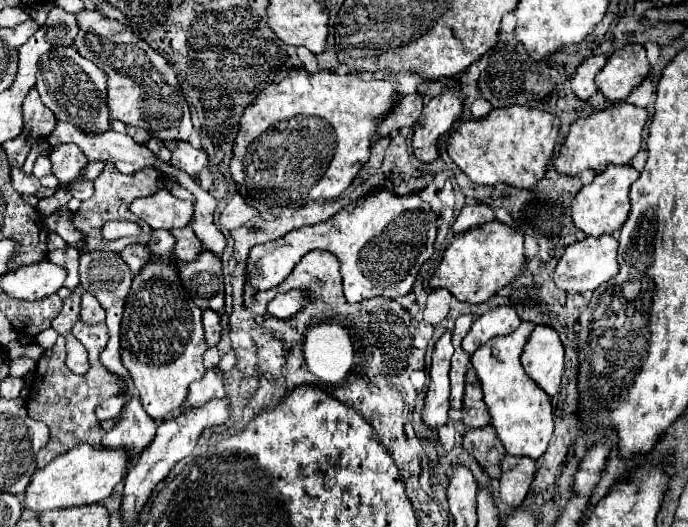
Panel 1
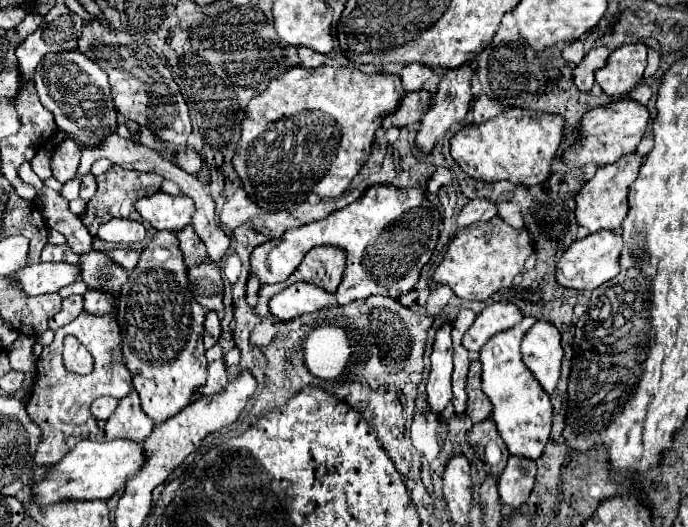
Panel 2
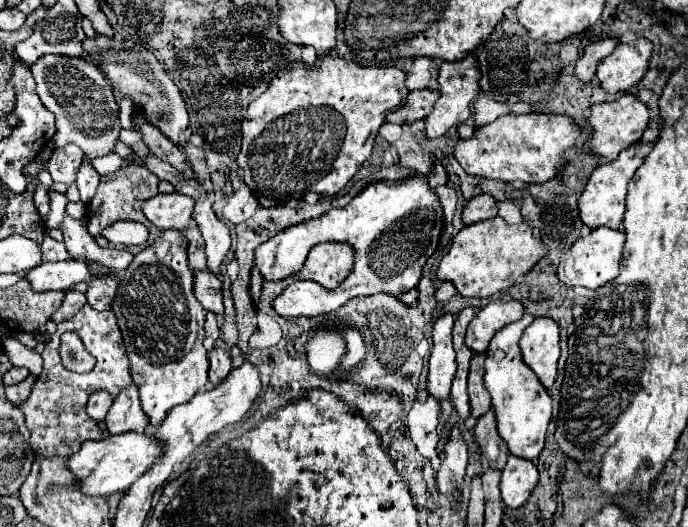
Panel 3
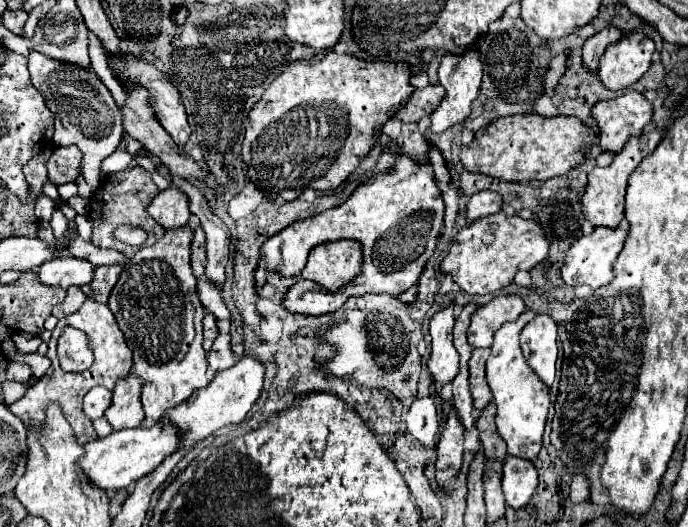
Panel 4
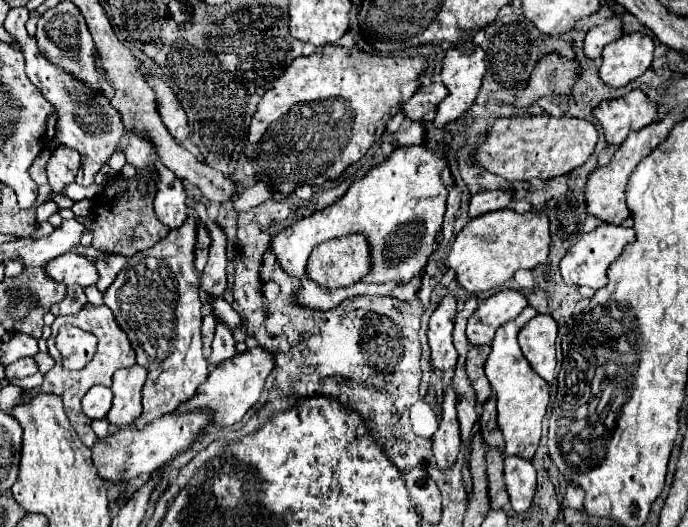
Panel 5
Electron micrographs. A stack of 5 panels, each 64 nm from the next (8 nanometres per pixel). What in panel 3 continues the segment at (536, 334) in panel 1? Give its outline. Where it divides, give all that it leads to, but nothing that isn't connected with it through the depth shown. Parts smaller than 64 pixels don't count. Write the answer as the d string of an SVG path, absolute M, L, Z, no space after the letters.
M534 318L520 340L524 362L534 370L546 388L552 388L556 380L556 362L560 356L558 340L558 324L550 318Z

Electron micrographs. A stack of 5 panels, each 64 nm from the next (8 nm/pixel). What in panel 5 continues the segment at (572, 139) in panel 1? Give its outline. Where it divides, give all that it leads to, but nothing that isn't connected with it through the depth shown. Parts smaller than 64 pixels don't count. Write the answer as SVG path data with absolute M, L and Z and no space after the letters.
M632 90L626 96L600 102L594 116L604 128L606 142L620 144L626 140L630 130L640 130L656 120L658 104L652 102L642 90Z

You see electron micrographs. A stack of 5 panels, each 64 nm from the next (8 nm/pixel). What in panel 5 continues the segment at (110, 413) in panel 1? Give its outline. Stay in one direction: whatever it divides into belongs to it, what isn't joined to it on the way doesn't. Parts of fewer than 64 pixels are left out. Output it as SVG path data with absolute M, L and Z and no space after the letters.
M92 386L82 398L82 410L90 420L106 418L112 408L112 390L108 386Z

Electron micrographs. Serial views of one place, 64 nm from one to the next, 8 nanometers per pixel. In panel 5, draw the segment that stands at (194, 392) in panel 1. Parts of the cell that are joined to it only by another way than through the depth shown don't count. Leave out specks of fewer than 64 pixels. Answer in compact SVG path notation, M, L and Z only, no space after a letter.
M218 318L218 328L216 328L216 336L212 340L212 354L210 354L212 366L216 366L222 360L228 360L232 354L236 354L236 348L234 346L236 346L236 342L232 338L232 332Z

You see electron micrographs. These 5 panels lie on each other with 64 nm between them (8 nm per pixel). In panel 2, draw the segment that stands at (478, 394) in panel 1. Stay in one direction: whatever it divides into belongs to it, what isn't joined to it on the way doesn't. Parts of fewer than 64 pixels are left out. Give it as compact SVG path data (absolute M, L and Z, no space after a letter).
M474 360L470 364L468 384L466 384L466 392L468 392L468 410L466 410L466 414L472 418L472 422L486 420L492 412L492 404L486 398L486 394L482 392L480 376L482 376L482 364L480 364L480 360Z

